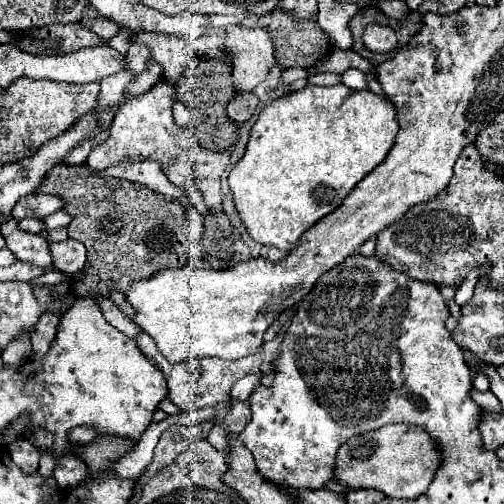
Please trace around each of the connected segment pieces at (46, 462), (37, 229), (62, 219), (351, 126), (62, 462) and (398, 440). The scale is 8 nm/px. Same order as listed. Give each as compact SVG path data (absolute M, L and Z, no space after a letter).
M40 451L40 457L38 473L43 477L52 476L55 468L55 461L52 454L48 453L48 451Z
M28 217L28 219L22 219L20 221L20 229L26 231L26 233L42 233L46 227L44 227L44 221L42 219Z
M56 211L56 213L52 213L52 215L46 217L48 231L52 231L56 227L68 227L70 223L72 223L72 215L66 213L66 211Z
M342 83L334 87L306 85L302 91L270 101L250 129L242 159L238 159L228 175L234 205L248 235L260 245L274 245L290 251L308 227L332 213L356 183L384 161L394 145L396 133L396 107L390 101L370 91L352 91Z
M64 455L56 461L56 481L58 485L64 489L64 487L76 487L78 483L86 481L86 465L74 457L74 455Z
M394 423L346 441L338 451L336 481L350 489L378 489L394 499L416 499L428 489L440 465L442 453L438 443L424 427Z

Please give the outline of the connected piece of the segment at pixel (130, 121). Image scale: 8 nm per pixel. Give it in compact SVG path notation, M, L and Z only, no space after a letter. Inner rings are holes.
M160 81L160 83L158 83L158 85L154 87L154 89L150 89L150 91L148 91L148 95L144 95L144 97L136 97L136 99L132 99L132 101L128 101L126 105L122 105L122 107L120 107L120 109L116 111L116 119L114 119L114 123L112 123L112 129L110 129L110 137L108 137L108 141L104 141L104 145L98 145L96 149L92 149L92 153L90 153L90 157L88 157L88 161L86 161L86 165L88 165L88 167L90 167L92 171L102 171L102 169L106 169L106 167L108 167L108 165L112 165L112 163L122 163L122 161L156 161L156 163L160 163L160 165L162 165L162 169L164 169L164 173L166 173L166 177L168 177L168 179L170 179L170 181L172 181L174 185L178 185L178 187L186 187L186 185L188 185L190 181L194 181L194 183L196 183L196 189L198 189L198 191L202 193L202 199L204 199L204 203L206 203L206 207L214 211L214 209L218 209L218 207L220 207L220 203L222 203L222 191L220 191L220 175L222 175L222 171L226 169L226 165L228 165L228 157L230 157L230 155L228 155L228 153L216 153L216 151L208 151L208 149L204 149L204 147L200 147L200 144L198 143L198 141L196 141L196 136L194 135L194 127L191 126L192 121L190 121L190 125L188 125L186 129L180 129L180 127L176 125L176 121L174 121L174 117L172 117L172 103L174 103L174 95L176 95L176 89L174 89L174 87L170 85L170 83L166 83L166 81Z

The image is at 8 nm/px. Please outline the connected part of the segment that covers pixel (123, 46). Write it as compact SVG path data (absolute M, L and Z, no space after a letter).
M120 29L118 35L108 41L108 45L110 45L112 49L116 49L120 55L126 55L128 49L130 49L130 37L128 37L128 33L126 33L124 29Z

